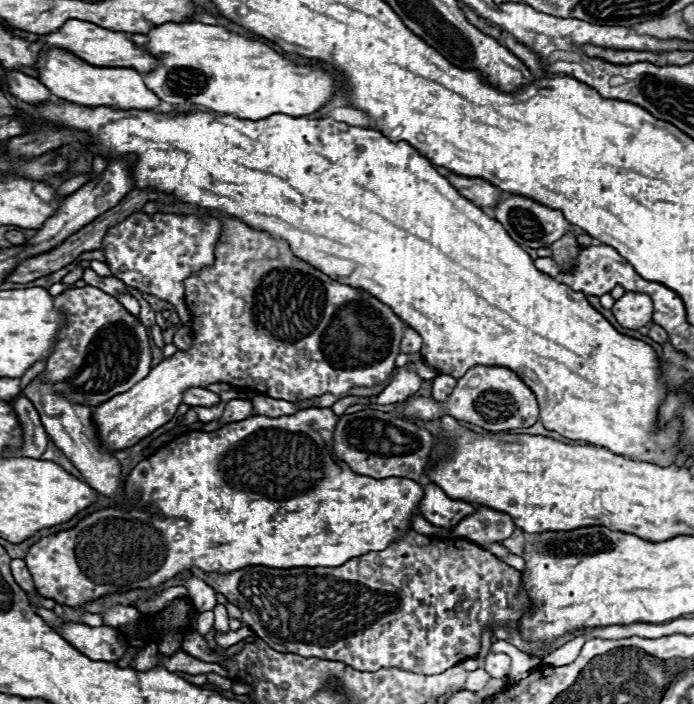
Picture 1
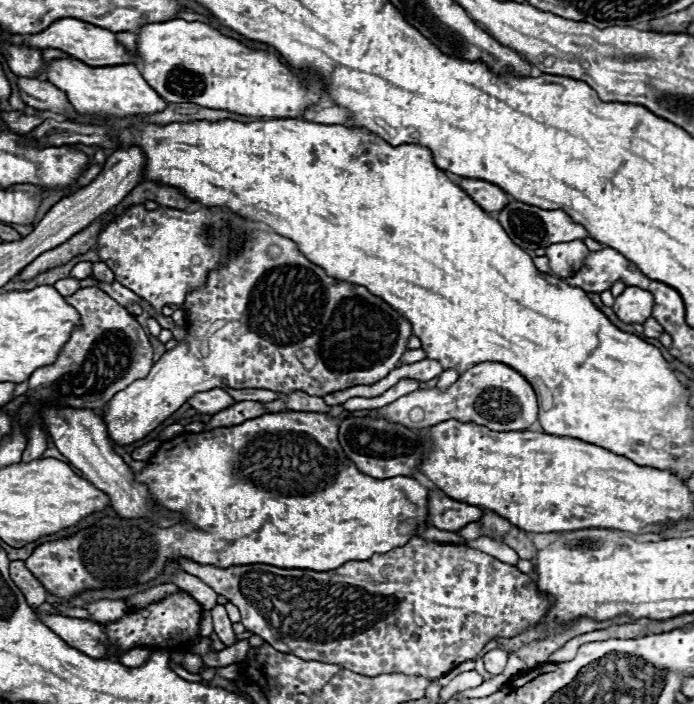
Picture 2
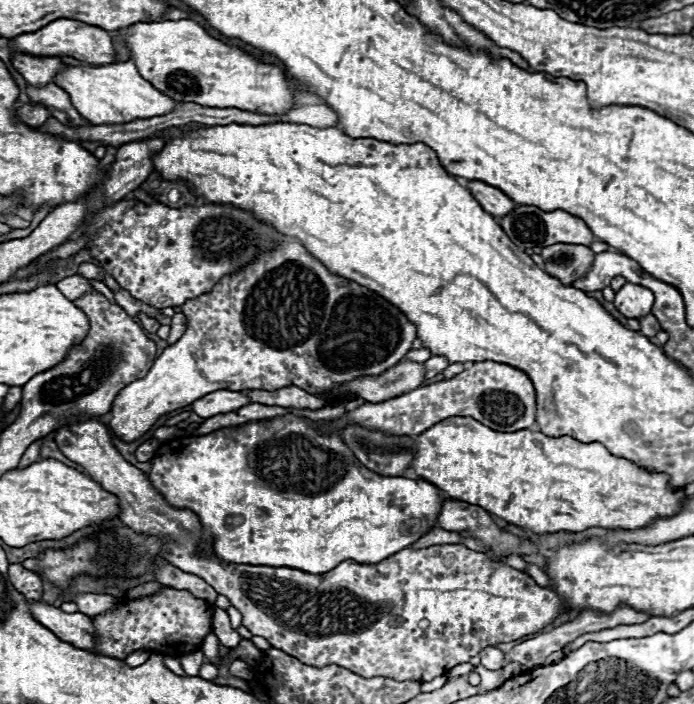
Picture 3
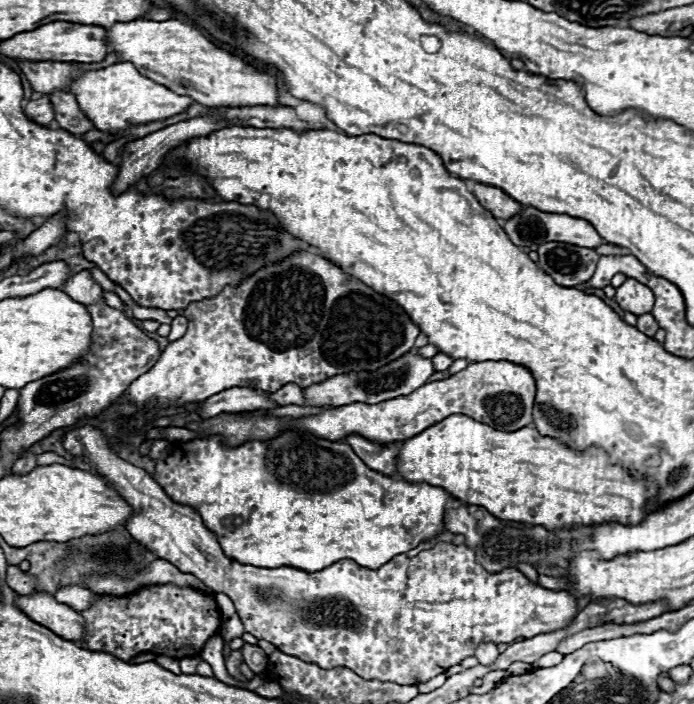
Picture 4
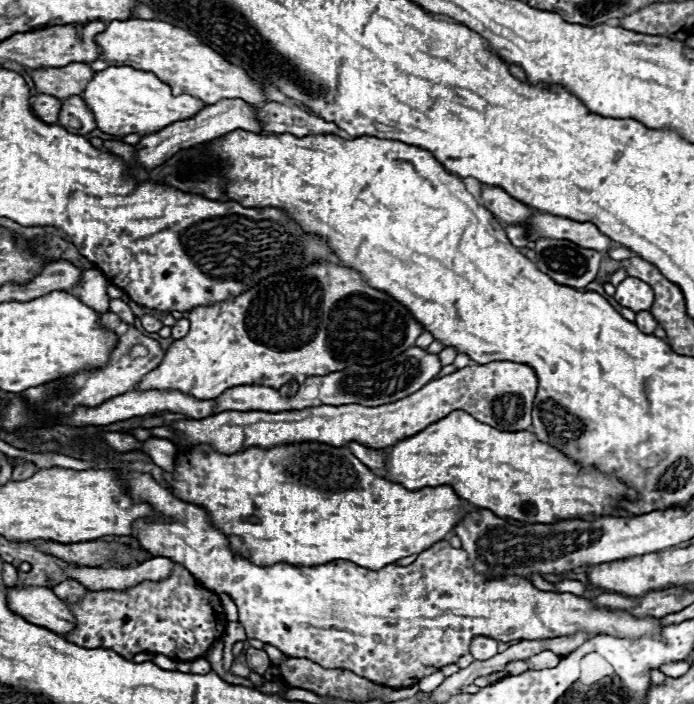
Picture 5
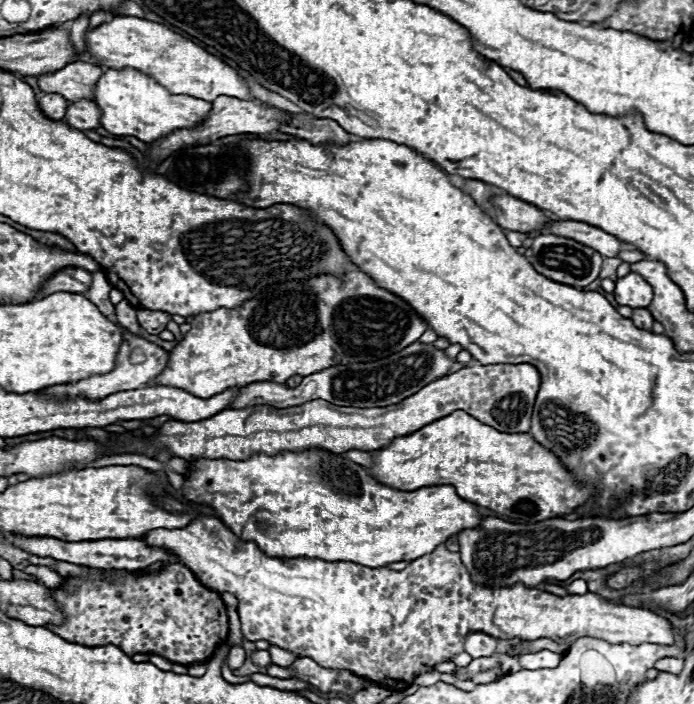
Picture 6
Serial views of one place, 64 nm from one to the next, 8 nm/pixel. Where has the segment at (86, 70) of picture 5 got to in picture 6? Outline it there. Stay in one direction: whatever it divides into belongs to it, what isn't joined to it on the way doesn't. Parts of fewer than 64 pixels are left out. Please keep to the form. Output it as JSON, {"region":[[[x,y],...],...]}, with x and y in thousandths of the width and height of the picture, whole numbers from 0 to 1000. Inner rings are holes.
{"region":[[[104,88],[98,94],[92,94],[89,99],[81,102],[69,102],[69,105],[58,105],[55,108],[55,122],[61,131],[78,131],[78,134],[89,134],[98,145],[104,142],[115,142],[133,139],[133,122],[138,119],[138,114],[147,108],[147,97],[130,91],[130,88]]]}

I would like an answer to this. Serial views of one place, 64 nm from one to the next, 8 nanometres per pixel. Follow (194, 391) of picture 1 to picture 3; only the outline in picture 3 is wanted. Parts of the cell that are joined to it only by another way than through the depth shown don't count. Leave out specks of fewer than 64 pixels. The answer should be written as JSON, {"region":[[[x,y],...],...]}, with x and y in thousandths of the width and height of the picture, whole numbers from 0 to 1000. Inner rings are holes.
{"region":[[[311,554],[303,557],[285,568],[277,571],[277,582],[291,591],[291,594],[305,594],[311,588],[334,585],[343,582],[346,577],[357,574],[360,568],[349,557],[334,557],[334,554]]]}

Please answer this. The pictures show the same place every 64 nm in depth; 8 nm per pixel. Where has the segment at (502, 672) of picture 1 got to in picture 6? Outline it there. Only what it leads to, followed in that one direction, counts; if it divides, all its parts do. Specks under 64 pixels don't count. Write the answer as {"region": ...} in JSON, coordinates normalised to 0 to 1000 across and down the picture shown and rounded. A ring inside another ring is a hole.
{"region":[[[680,898],[671,903],[671,926],[680,932],[680,935],[700,935],[700,932],[709,932],[715,926],[715,906],[703,903],[703,901],[695,901],[695,898]]]}

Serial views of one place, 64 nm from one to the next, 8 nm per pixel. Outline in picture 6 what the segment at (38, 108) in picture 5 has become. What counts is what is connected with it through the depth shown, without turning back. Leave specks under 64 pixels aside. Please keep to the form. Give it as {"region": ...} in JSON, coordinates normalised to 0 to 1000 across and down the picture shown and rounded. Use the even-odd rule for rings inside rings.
{"region":[[[66,134],[66,136],[61,136],[61,139],[55,142],[55,151],[58,151],[58,156],[63,159],[66,168],[72,168],[72,170],[89,170],[98,145],[95,145],[89,136]]]}

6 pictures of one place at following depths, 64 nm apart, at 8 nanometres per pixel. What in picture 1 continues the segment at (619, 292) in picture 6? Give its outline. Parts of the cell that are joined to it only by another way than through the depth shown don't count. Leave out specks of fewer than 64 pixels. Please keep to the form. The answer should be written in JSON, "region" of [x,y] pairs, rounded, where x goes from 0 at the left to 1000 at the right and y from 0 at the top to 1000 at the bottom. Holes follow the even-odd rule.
{"region":[[[902,415],[893,426],[888,426],[882,443],[896,466],[919,469],[939,455],[939,426],[934,418]]]}

